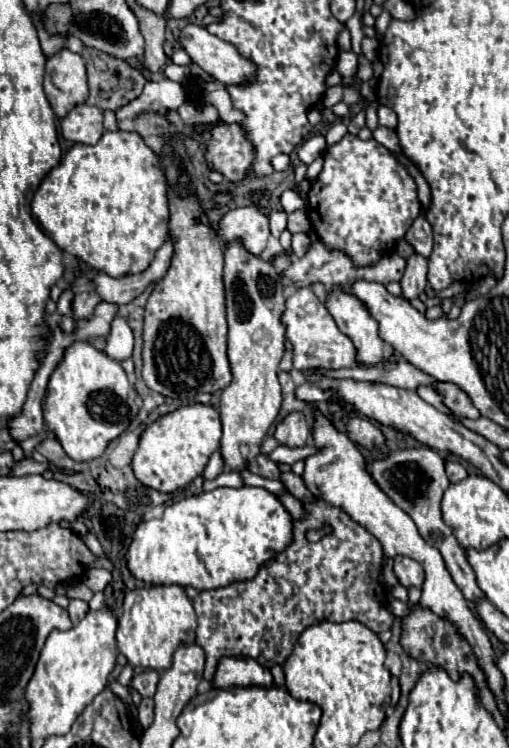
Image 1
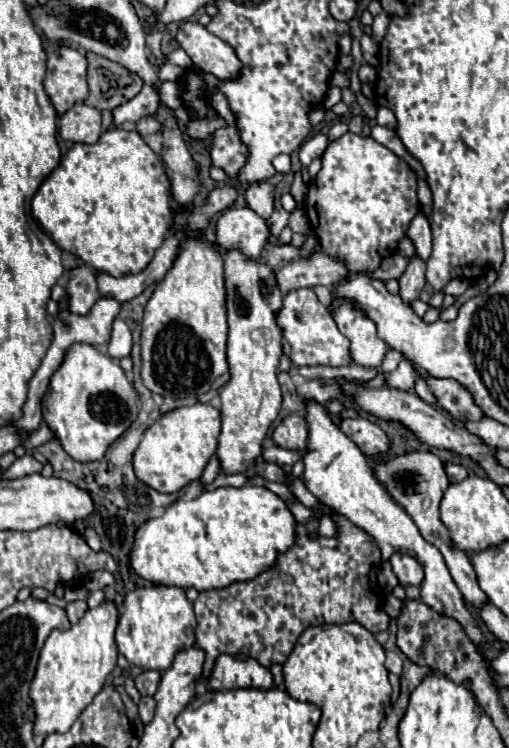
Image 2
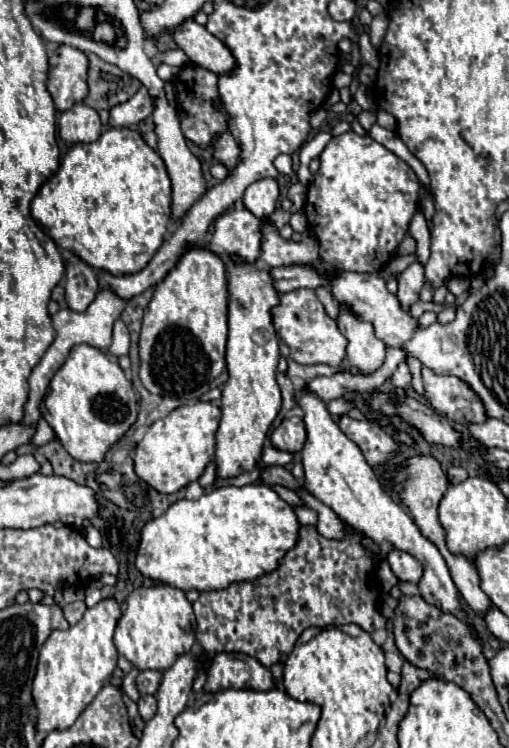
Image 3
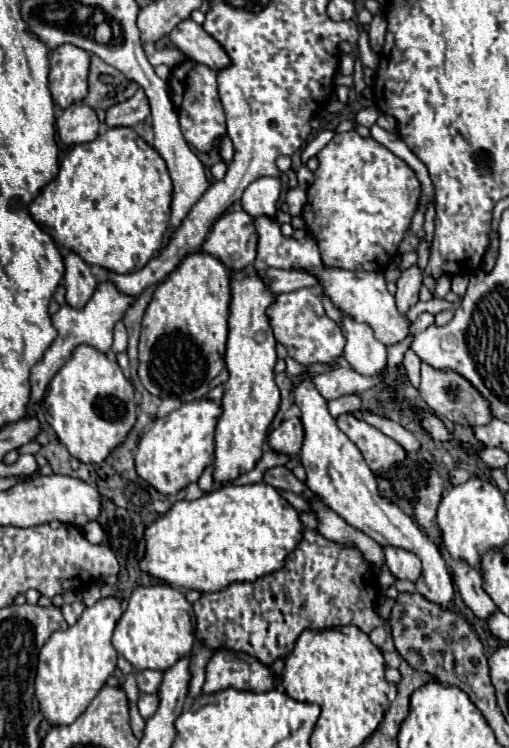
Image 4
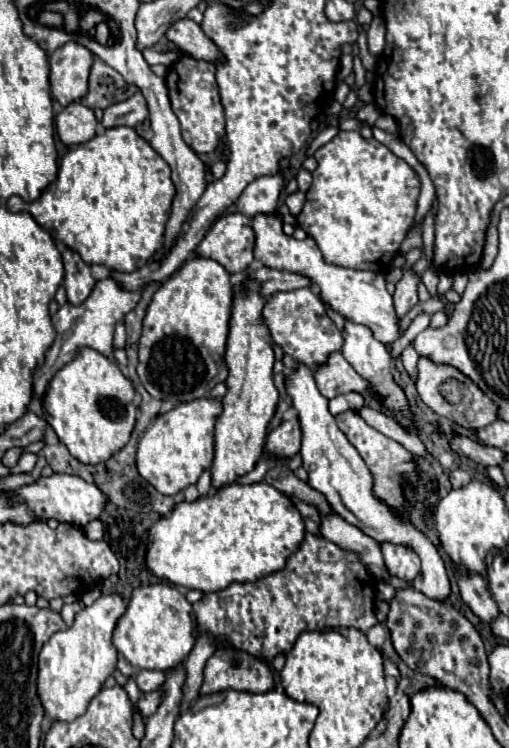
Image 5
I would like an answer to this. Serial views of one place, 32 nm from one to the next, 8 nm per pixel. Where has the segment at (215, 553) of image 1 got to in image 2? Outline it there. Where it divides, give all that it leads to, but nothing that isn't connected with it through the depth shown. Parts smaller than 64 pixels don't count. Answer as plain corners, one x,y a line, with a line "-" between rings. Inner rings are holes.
246,484
242,488
216,488
210,492
202,492
202,496
196,500
176,500
172,506
166,508
164,516
144,522
136,532
132,568
144,580
178,586
182,590
196,588
198,592
202,592
226,588
232,582
254,580
260,572
270,570
276,564
276,558
294,544
294,538
296,520
288,504
266,486

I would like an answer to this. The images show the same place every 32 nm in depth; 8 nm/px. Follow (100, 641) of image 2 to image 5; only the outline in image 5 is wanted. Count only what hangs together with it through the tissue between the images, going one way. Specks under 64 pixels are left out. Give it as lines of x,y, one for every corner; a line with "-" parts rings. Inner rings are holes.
104,594
94,604
84,606
78,614
74,624
64,630
52,634
52,638
44,644
40,656
38,656
38,696
48,716
54,720
74,720
80,714
84,714
88,702
100,692
104,680
116,670
116,648
112,644
112,630
118,622
118,618
124,614
126,602
120,594

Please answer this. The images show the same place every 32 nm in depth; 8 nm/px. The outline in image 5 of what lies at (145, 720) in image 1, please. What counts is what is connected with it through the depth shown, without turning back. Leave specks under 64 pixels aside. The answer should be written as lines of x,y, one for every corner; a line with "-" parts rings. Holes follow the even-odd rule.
160,690
146,692
146,694
142,694
142,696
140,696
140,700
138,700
138,708
140,708
142,716
146,716
146,718
148,718
148,716
152,716
152,714
156,712
158,704
160,704

